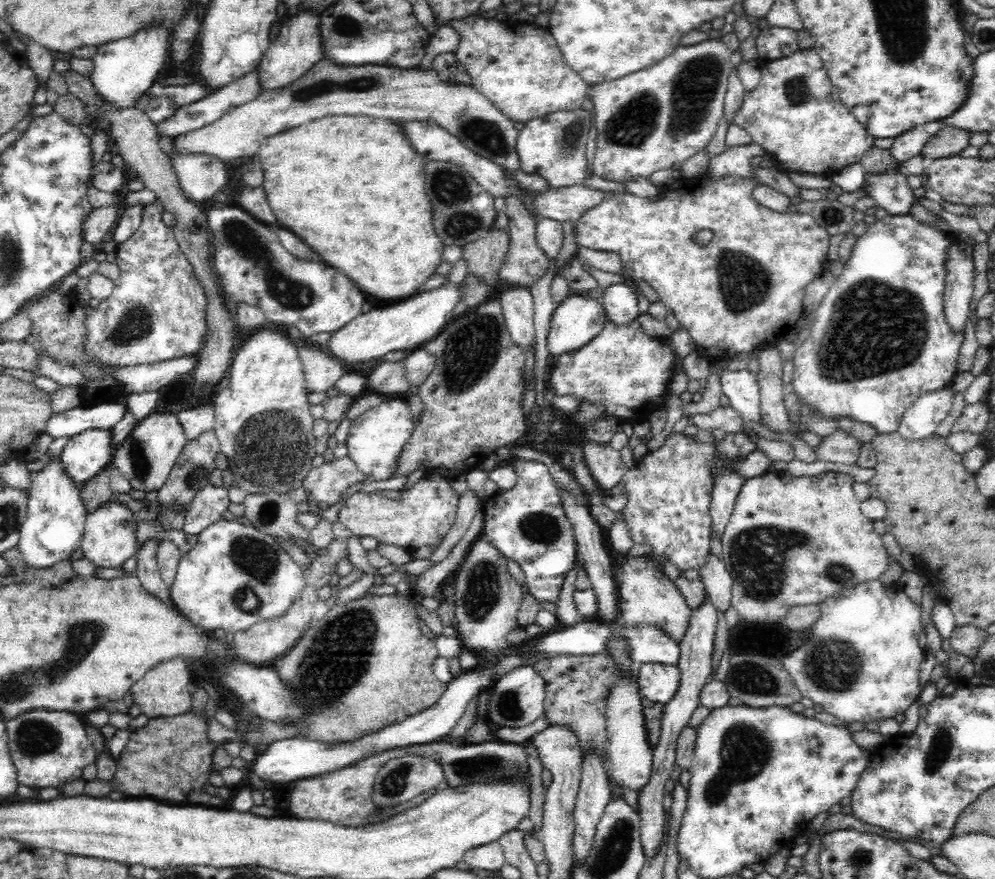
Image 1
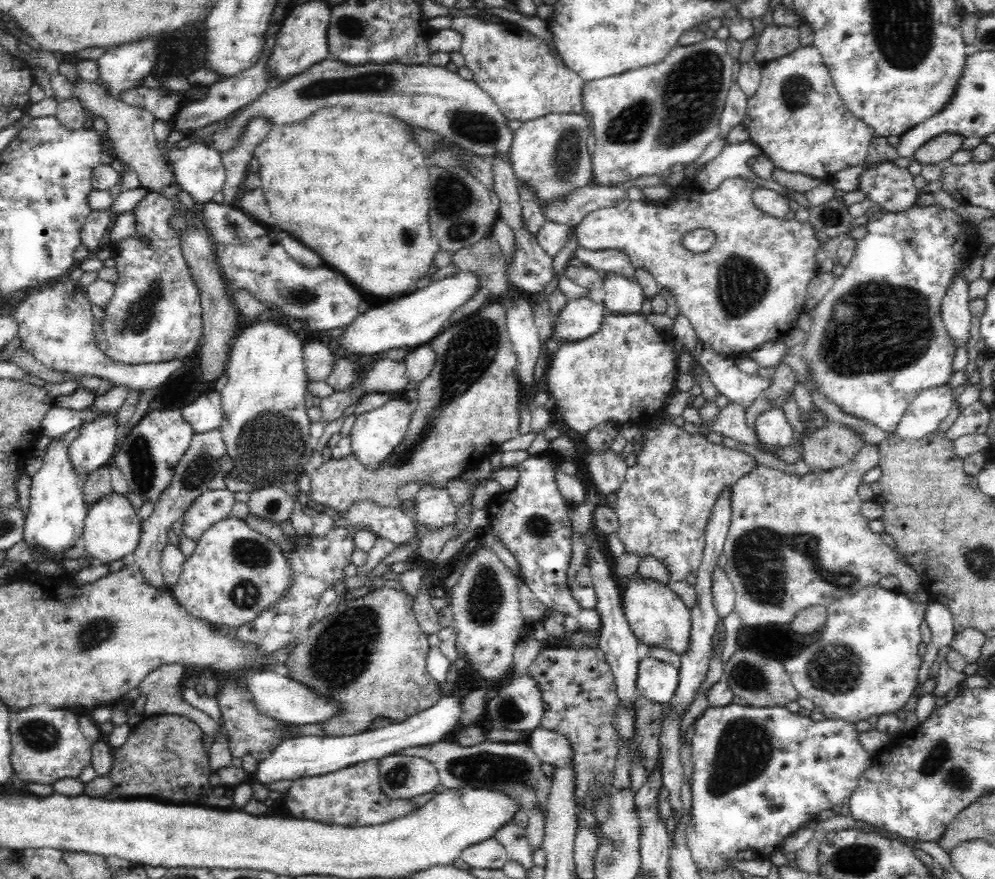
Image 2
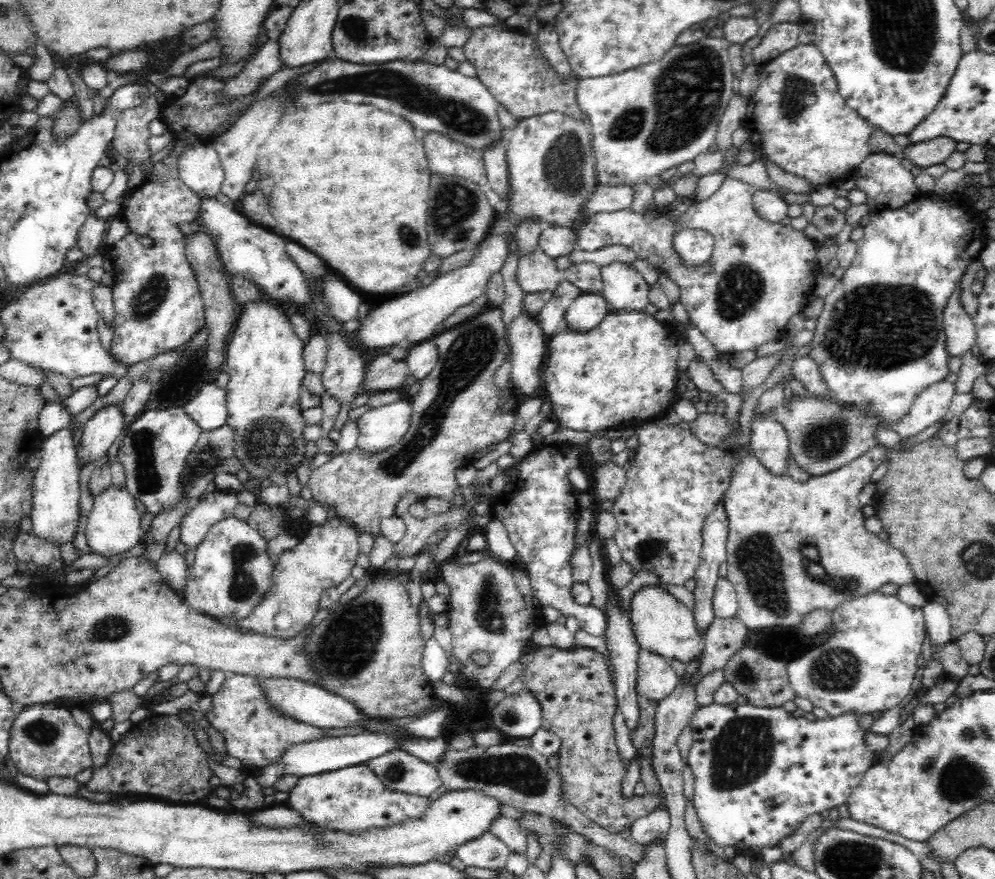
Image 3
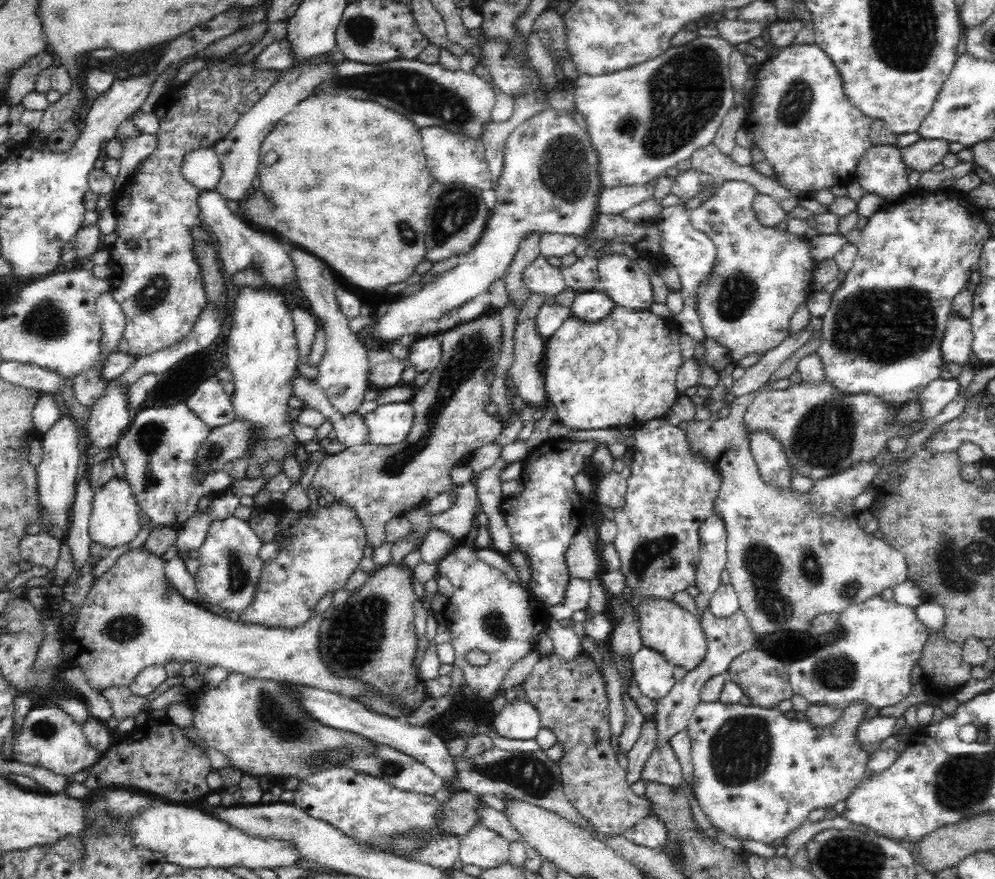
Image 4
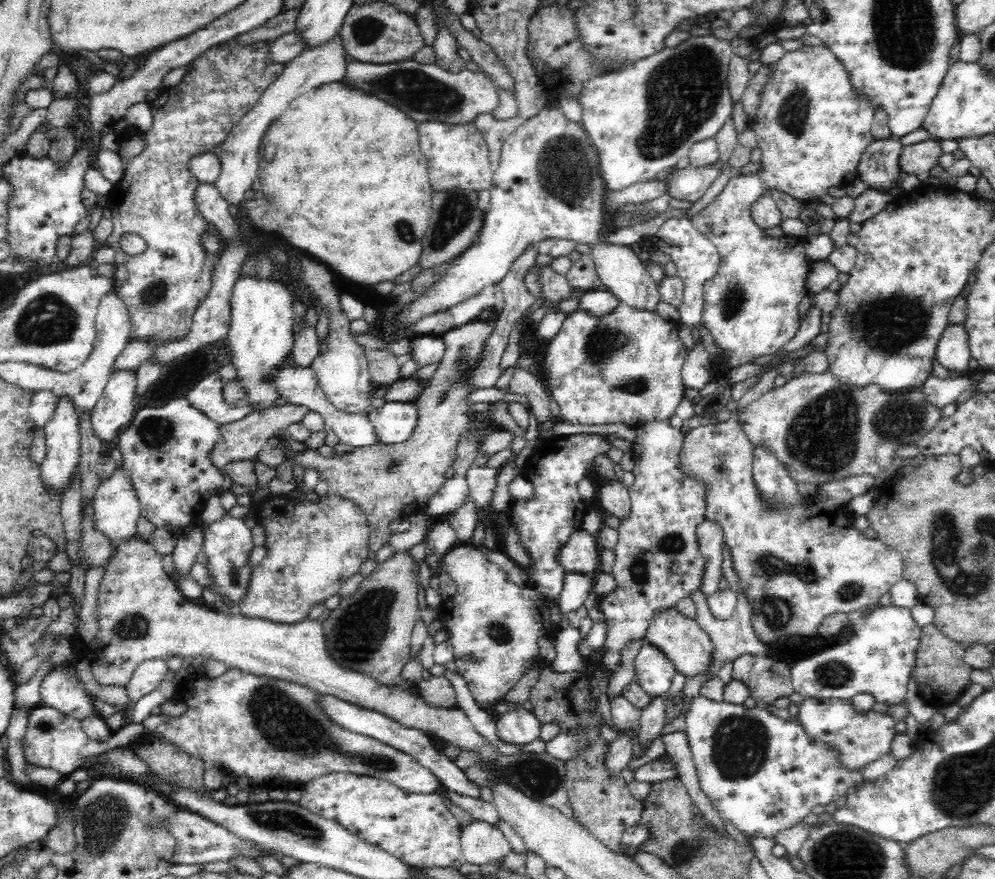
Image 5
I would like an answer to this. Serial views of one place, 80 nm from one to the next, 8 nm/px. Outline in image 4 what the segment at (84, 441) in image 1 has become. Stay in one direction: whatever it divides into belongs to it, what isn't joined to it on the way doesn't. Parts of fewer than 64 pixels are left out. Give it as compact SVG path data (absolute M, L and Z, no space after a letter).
M122 376L109 381L104 395L89 410L87 433L93 447L109 449L129 429L135 412L130 408L128 392L130 385L122 381Z

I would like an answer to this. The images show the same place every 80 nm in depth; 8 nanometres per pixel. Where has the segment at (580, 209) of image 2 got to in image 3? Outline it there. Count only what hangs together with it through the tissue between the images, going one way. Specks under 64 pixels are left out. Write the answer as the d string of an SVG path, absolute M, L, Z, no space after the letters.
M634 185L598 186L590 193L583 208L583 216L591 217L597 212L616 212L628 208L635 199Z

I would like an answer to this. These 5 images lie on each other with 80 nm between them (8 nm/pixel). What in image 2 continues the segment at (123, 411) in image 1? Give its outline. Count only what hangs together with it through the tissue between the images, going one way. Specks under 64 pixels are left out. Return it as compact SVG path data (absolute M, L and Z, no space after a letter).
M57 402L44 416L41 430L48 439L58 439L62 434L66 434L68 430L72 430L83 423L89 424L94 420L100 419L104 414L106 413L92 412L90 408L82 412L73 412L68 408L60 407Z

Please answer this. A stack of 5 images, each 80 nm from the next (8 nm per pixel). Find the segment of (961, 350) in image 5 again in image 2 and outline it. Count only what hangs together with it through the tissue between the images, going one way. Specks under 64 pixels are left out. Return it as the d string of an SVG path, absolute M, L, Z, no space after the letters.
M957 273L941 304L941 319L947 334L954 341L954 350L964 347L970 338L972 313L968 309L968 285L962 275Z

